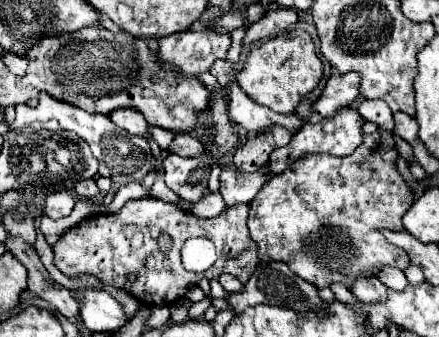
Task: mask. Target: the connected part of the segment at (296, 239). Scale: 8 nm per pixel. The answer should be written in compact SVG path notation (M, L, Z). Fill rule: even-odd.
M378 128L374 134L364 136L360 148L346 158L328 154L302 156L302 160L290 164L282 174L272 176L250 202L248 214L248 228L252 240L258 244L260 262L284 262L292 272L296 272L296 276L314 286L330 286L334 282L348 286L356 276L374 276L382 264L390 264L400 270L410 266L408 254L402 248L392 246L378 232L380 228L402 230L402 216L414 202L408 184L394 166L396 156L398 152L394 148L392 132Z

